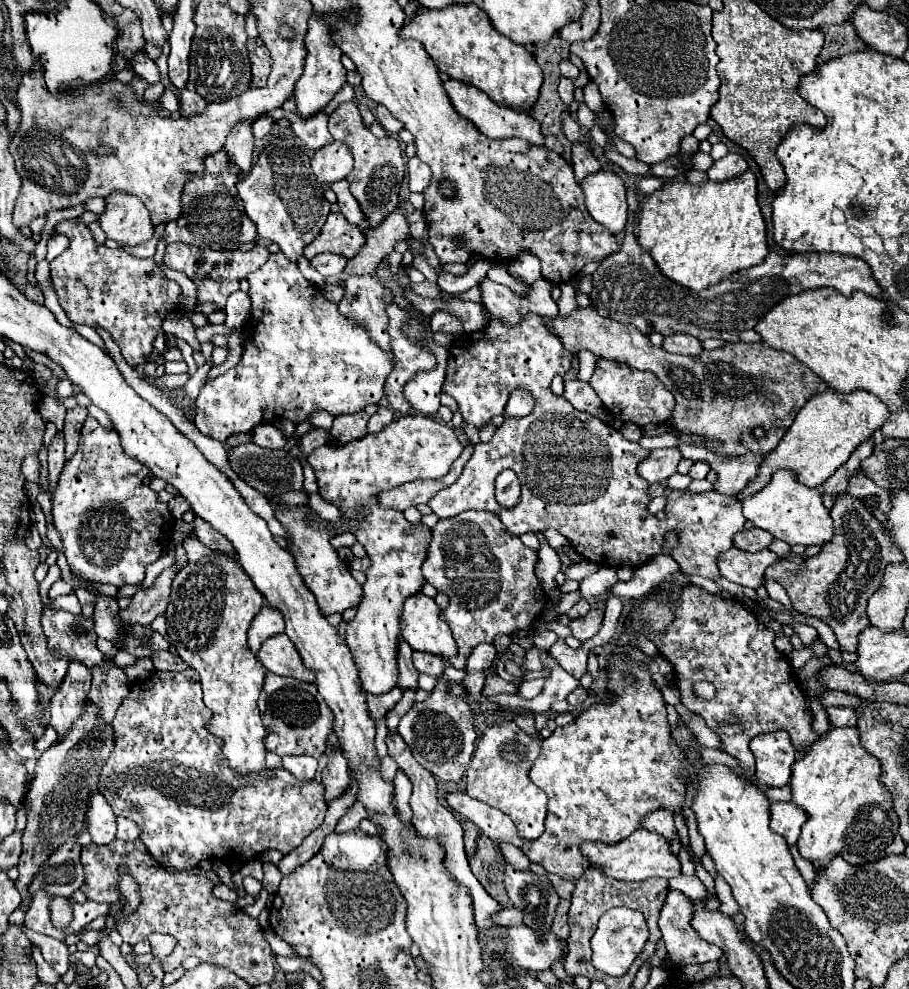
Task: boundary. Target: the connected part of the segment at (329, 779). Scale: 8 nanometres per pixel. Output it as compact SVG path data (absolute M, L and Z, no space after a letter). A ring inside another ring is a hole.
M332 749L326 767L322 769L322 785L324 785L324 799L334 801L348 789L348 761L340 753L340 749Z

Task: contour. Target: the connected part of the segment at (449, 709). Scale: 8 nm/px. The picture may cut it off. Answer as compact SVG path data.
M444 681L436 683L432 695L426 701L412 705L412 709L400 719L398 733L410 747L414 759L426 771L430 771L434 779L450 783L458 783L466 775L478 739L474 731L474 713L470 709L468 695L464 697L448 695Z

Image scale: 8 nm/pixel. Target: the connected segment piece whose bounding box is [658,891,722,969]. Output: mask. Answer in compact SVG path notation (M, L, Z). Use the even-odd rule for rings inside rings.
M670 891L666 897L664 907L660 909L660 919L658 919L658 927L662 931L662 939L666 941L666 949L668 958L674 969L680 969L688 963L706 963L706 961L718 961L722 957L722 949L700 939L696 933L692 933L690 927L690 919L692 919L692 901L680 893L680 891Z

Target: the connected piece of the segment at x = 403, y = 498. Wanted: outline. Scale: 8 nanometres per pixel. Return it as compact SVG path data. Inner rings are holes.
M470 445L464 447L462 455L454 461L450 473L448 473L446 477L438 479L438 481L434 481L434 479L426 479L426 481L424 481L424 479L418 479L398 485L398 487L394 487L394 489L388 489L388 491L384 491L384 493L378 493L378 495L376 495L378 505L380 505L382 509L398 509L398 511L404 511L404 509L408 509L408 507L416 507L416 505L420 505L420 503L428 503L428 499L432 497L432 493L444 489L446 485L454 483L454 481L460 477L464 465L466 465L468 459L472 457L472 451L474 451L474 449L472 449Z

